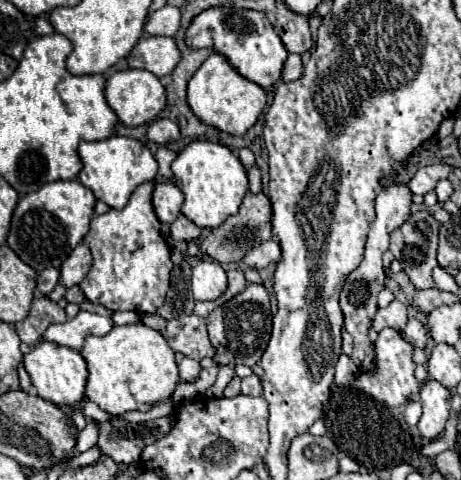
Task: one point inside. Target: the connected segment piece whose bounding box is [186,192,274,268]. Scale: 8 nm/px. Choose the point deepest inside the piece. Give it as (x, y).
(252, 225)

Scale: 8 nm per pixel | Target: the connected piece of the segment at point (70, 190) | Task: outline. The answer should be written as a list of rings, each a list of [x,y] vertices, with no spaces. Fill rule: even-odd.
[[[78,180],[44,184],[40,190],[30,192],[18,200],[6,242],[18,254],[18,258],[36,272],[46,268],[60,268],[68,252],[74,250],[86,236],[94,204],[94,194]]]

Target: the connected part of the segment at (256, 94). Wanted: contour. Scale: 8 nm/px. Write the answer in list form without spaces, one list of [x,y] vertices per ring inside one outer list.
[[[212,52],[188,82],[188,104],[200,122],[232,136],[242,136],[262,114],[266,106],[266,92],[258,84],[240,76],[222,54]]]

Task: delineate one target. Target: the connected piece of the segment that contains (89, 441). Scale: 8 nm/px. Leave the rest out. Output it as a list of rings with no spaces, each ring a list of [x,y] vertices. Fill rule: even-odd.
[[[88,422],[86,428],[84,428],[84,430],[78,434],[78,438],[76,438],[76,450],[78,450],[78,452],[90,450],[90,448],[96,444],[96,438],[98,438],[98,428],[96,428],[94,422]]]

